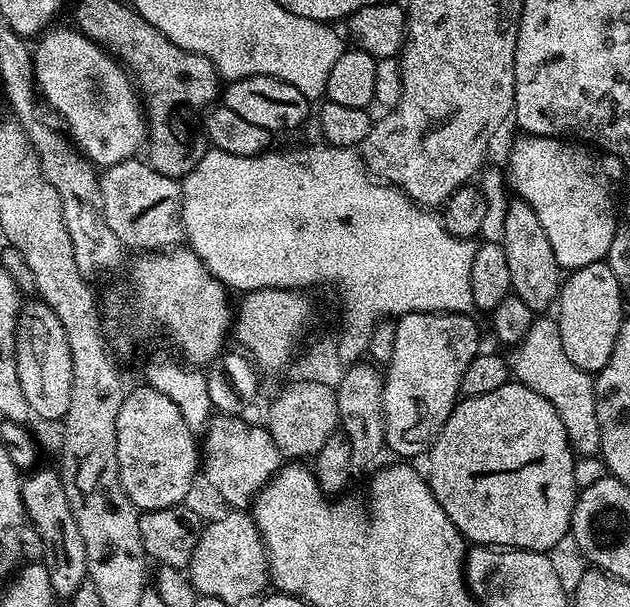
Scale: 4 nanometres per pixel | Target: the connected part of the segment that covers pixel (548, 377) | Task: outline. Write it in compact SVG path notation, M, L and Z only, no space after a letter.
M532 319L529 330L520 344L514 345L509 356L509 372L518 383L541 394L557 410L567 431L567 440L576 457L599 456L601 430L597 426L597 402L595 401L595 376L569 362L565 346L561 346L561 330L554 319Z

